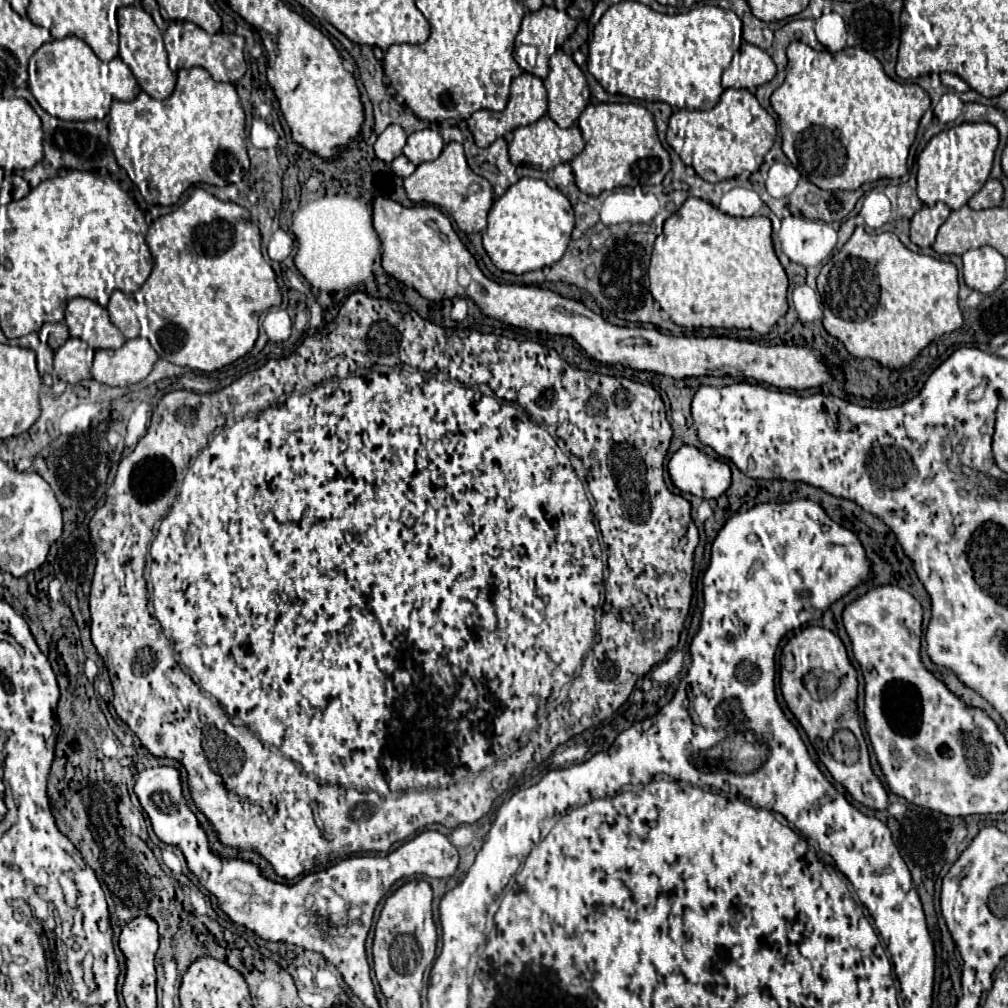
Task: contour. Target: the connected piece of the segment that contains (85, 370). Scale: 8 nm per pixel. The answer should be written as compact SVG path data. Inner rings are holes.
M70 338L54 354L54 374L70 384L90 376L95 350L80 338Z

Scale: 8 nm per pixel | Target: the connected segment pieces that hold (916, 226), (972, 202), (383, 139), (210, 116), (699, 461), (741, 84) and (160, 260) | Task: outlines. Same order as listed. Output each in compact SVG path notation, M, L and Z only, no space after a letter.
M942 202L920 208L910 222L910 240L920 248L932 246L938 228L948 220L948 216L950 216L950 208Z
M988 180L980 192L976 192L970 200L968 200L968 206L974 208L974 210L982 210L982 208L994 208L994 206L1000 206L1002 204L1002 196L1004 196L1004 190L1002 190L1002 184L998 180Z
M390 124L376 140L374 144L374 152L376 156L386 162L386 164L392 164L394 158L398 158L402 154L402 148L406 144L406 132L398 126L398 124Z
M190 68L178 72L176 90L170 98L156 102L146 92L140 92L132 102L112 102L110 110L110 146L118 164L128 172L148 204L172 206L192 184L238 184L248 172L250 160L246 154L244 110L240 106L234 84L212 80L204 68Z
M682 446L668 462L668 472L676 488L700 498L718 498L732 482L730 466L710 458L694 446Z
M744 44L736 50L732 64L722 74L724 88L746 88L754 92L758 86L770 82L776 74L776 64L768 52L758 46Z
M196 188L178 210L160 216L150 225L146 244L154 258L150 278L138 292L114 291L106 306L112 324L124 338L146 337L160 358L202 372L220 370L248 354L258 338L260 314L282 302L276 274L262 256L258 224L250 218L250 212L238 204L220 202L206 190Z

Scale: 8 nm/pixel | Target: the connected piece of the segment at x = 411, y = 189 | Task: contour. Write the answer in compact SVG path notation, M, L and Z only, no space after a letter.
M458 142L446 144L436 160L420 164L414 174L404 180L404 190L412 202L434 204L436 208L440 208L466 234L482 232L486 228L486 218L494 202L490 182L470 170L464 158L464 148Z

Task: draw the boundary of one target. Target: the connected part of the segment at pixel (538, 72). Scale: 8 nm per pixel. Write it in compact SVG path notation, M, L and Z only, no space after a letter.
M542 6L540 10L524 16L522 28L520 28L518 36L516 36L516 42L520 42L520 45L516 46L515 44L514 59L523 71L544 80L548 76L548 60L550 60L550 56L564 44L564 40L568 36L572 36L574 30L576 30L576 20L572 20L566 12L560 12L560 10L550 8L550 6Z

